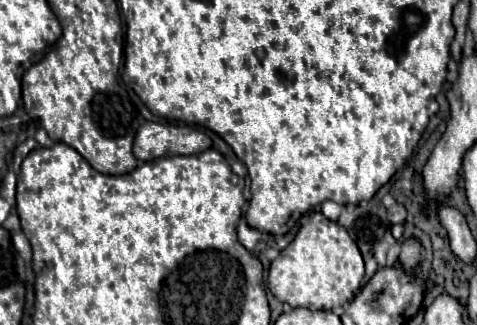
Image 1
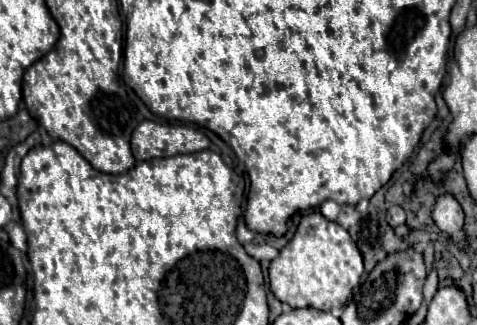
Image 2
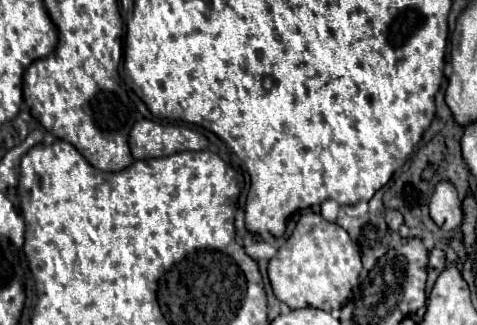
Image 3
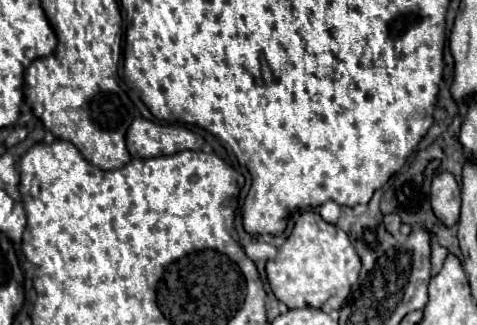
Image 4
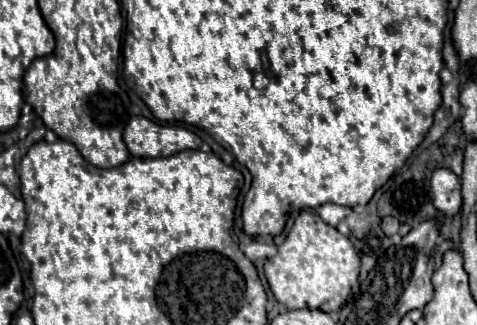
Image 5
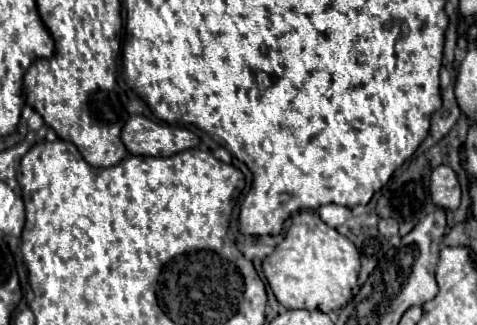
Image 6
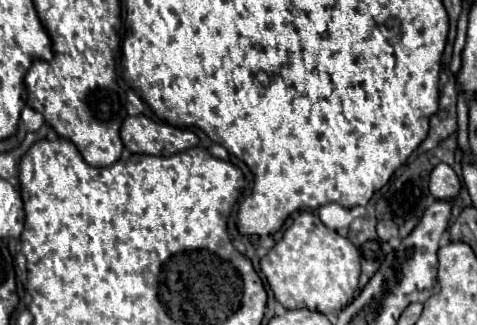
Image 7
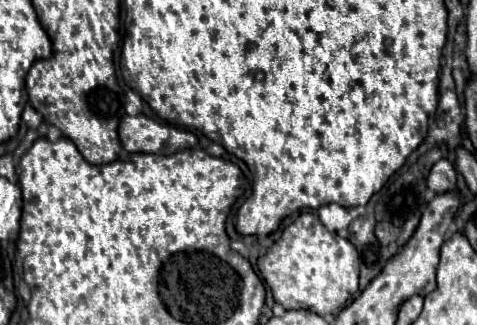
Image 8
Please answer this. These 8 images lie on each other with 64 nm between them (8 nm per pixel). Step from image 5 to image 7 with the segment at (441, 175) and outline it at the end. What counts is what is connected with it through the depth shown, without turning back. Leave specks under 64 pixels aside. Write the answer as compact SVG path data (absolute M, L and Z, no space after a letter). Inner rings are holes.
M440 162L430 174L430 194L438 200L452 200L458 196L458 192L460 192L460 180L456 172L448 164Z

